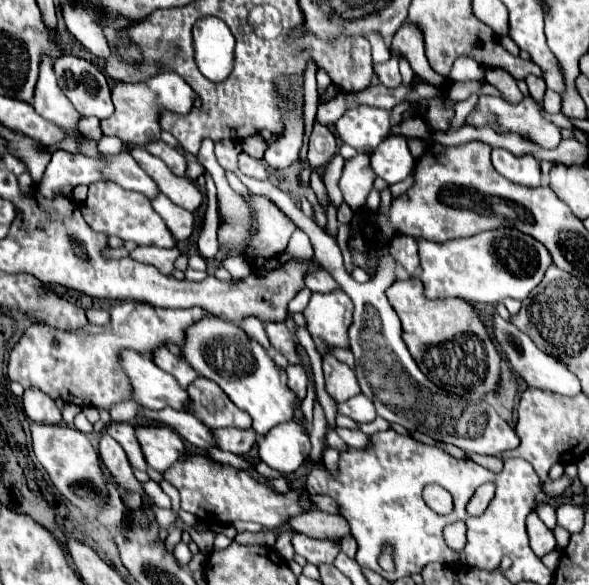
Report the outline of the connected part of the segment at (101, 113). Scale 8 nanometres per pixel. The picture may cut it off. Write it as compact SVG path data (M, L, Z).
M67 54L53 62L53 70L59 88L71 100L79 114L95 116L99 120L109 118L113 114L107 78L91 62Z

